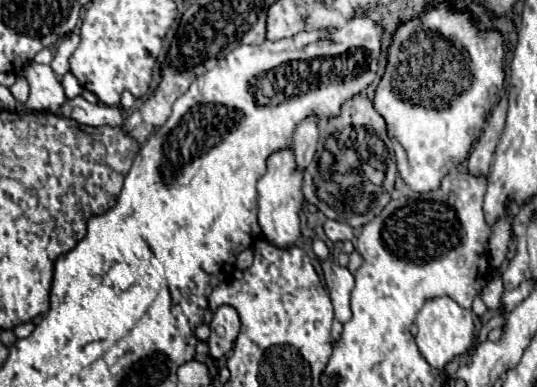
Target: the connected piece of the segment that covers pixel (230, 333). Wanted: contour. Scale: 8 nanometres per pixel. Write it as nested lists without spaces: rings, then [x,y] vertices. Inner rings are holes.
[[[232,305],[218,307],[212,317],[210,331],[212,331],[210,339],[208,339],[210,357],[220,359],[222,355],[226,355],[232,349],[236,335],[240,331],[240,319],[238,319],[236,309]]]

